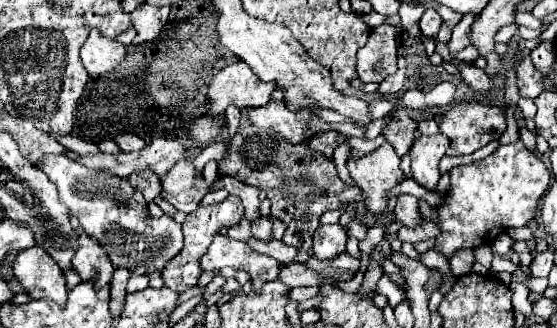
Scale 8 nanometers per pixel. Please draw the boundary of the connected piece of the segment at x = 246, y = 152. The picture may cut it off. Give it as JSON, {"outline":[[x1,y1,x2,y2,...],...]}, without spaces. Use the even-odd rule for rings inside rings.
{"outline":[[253,124,237,130,229,144,229,156,219,162,219,170,225,170,227,176,233,176,267,194,271,200,271,214,289,222,283,242,297,248,295,262,299,264,315,256,311,254,311,240,313,232,319,228,321,214,353,200,361,200,361,188,349,188,343,184,329,158,313,154,307,146,289,146,289,142,281,142,281,138,277,138,271,130,261,130]]}

